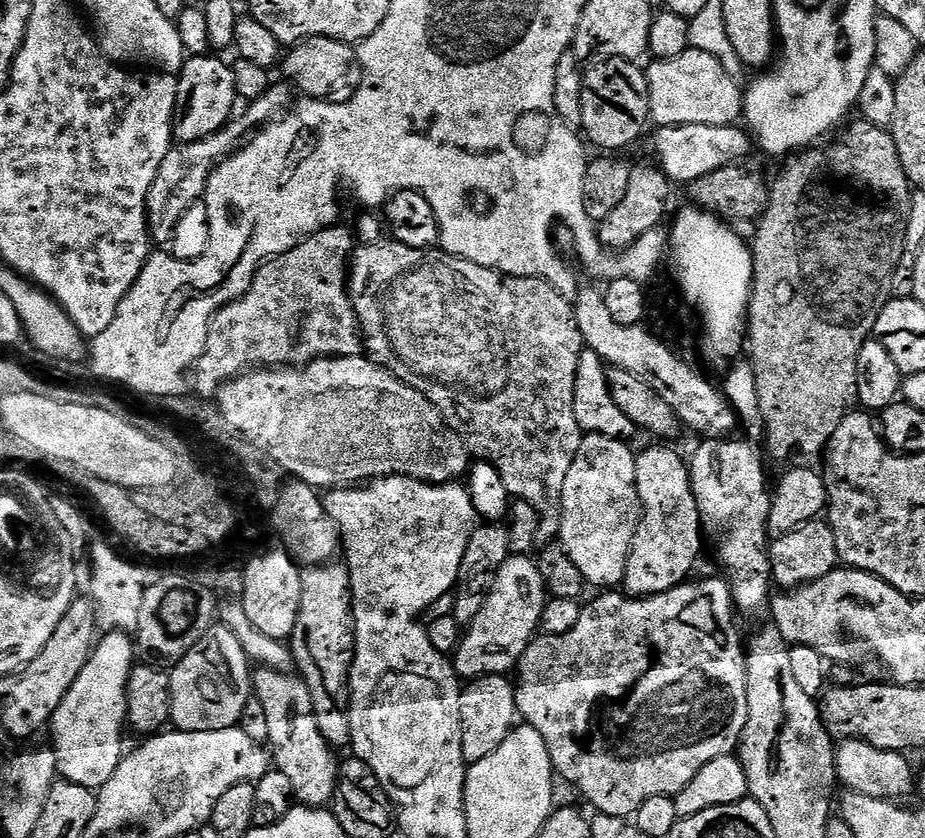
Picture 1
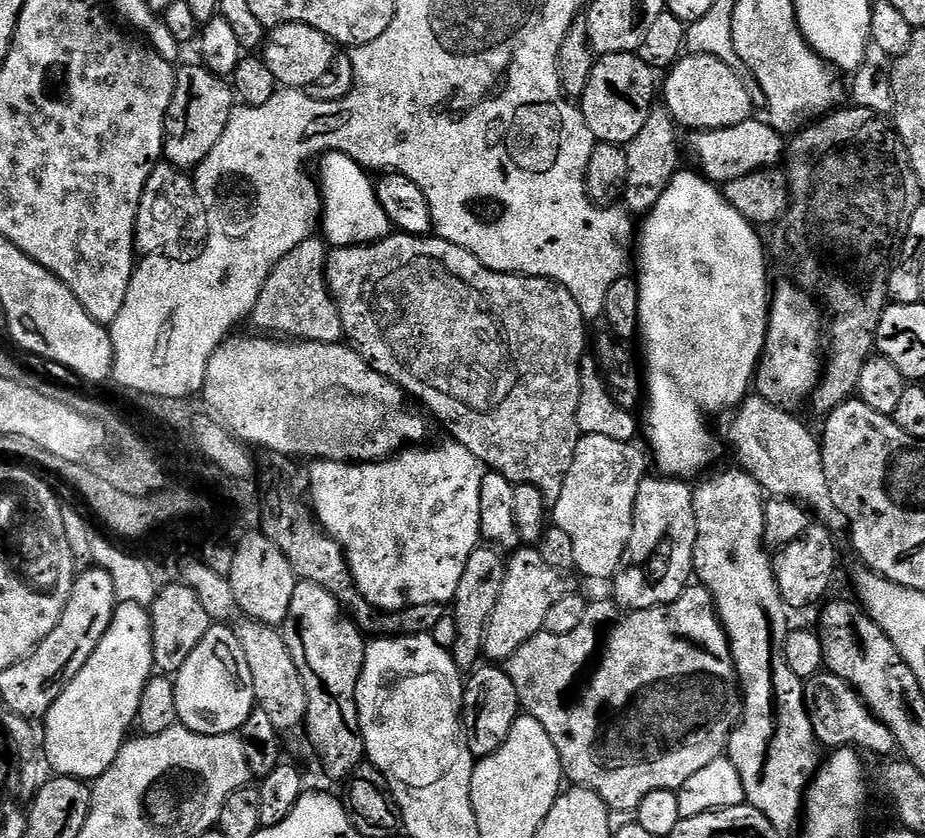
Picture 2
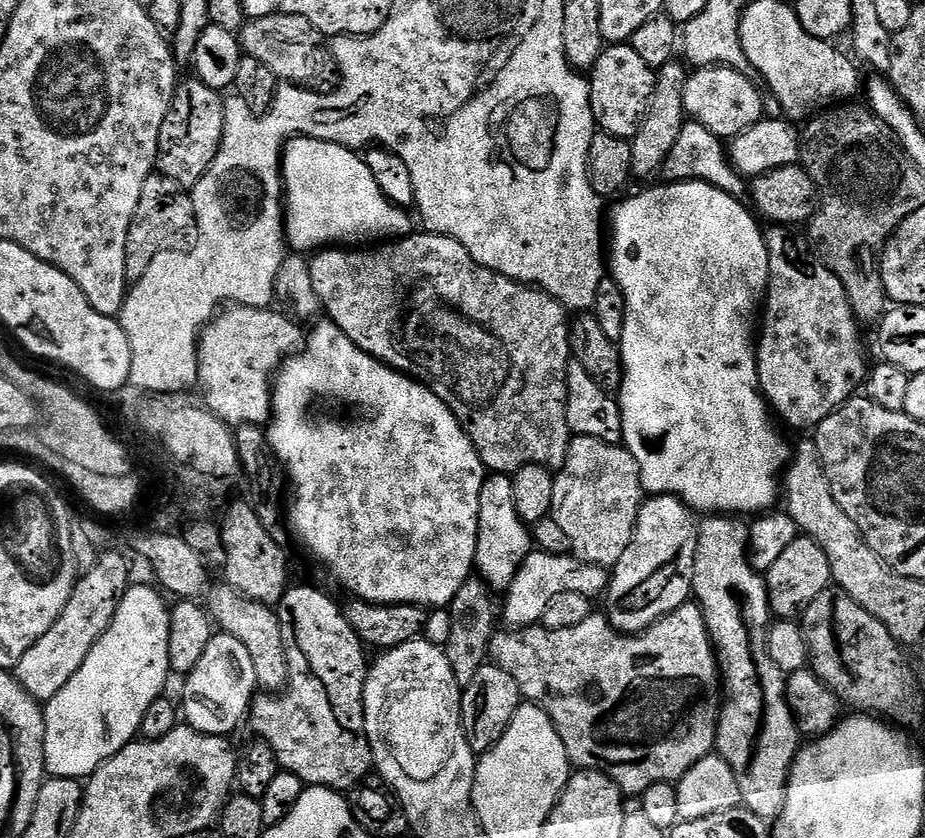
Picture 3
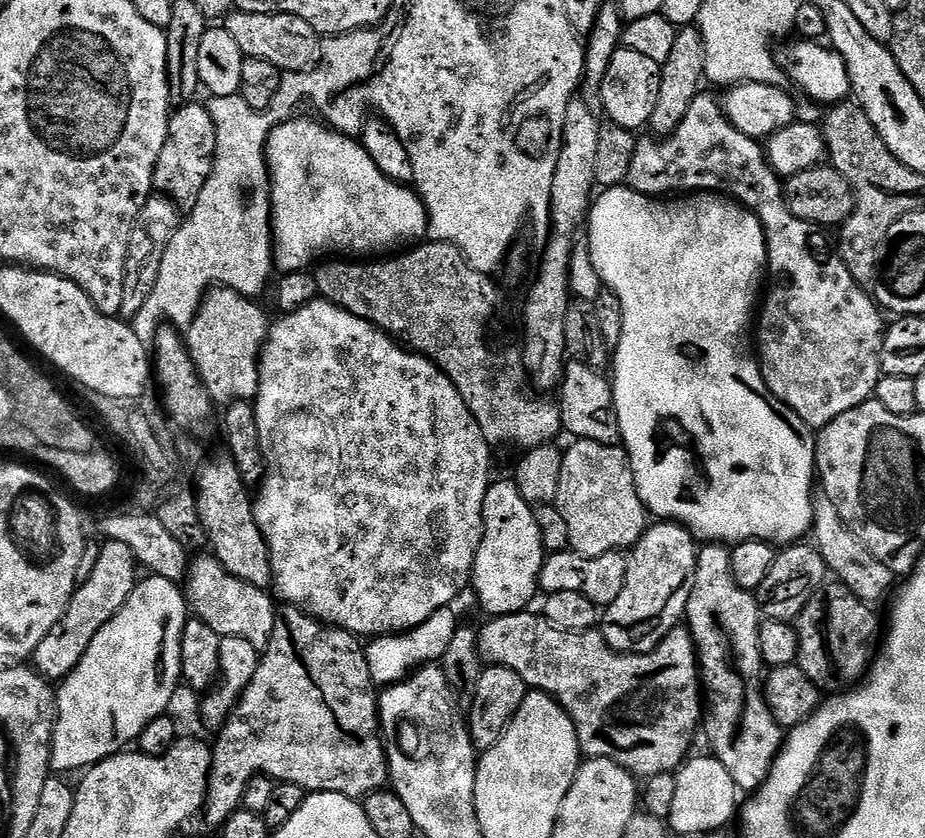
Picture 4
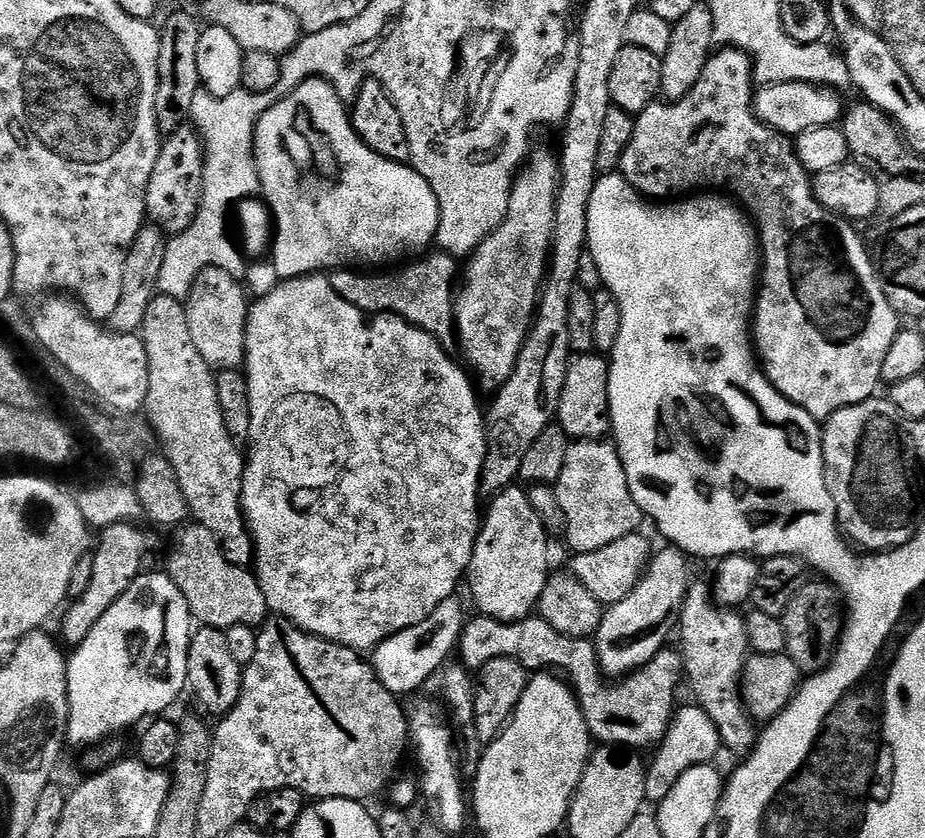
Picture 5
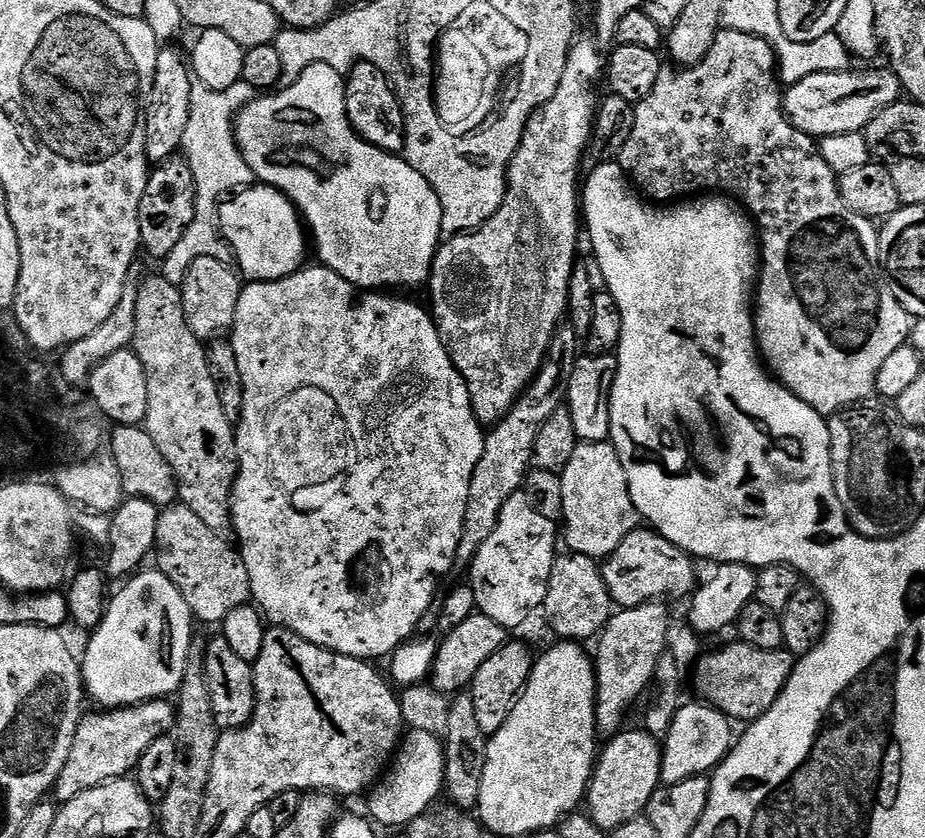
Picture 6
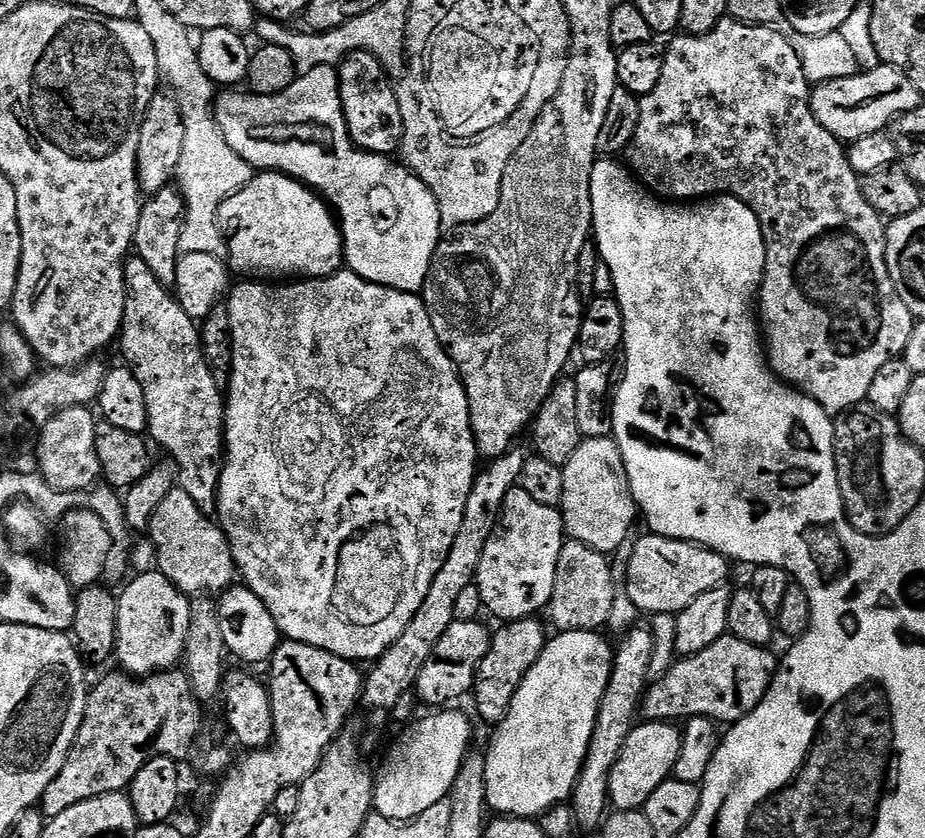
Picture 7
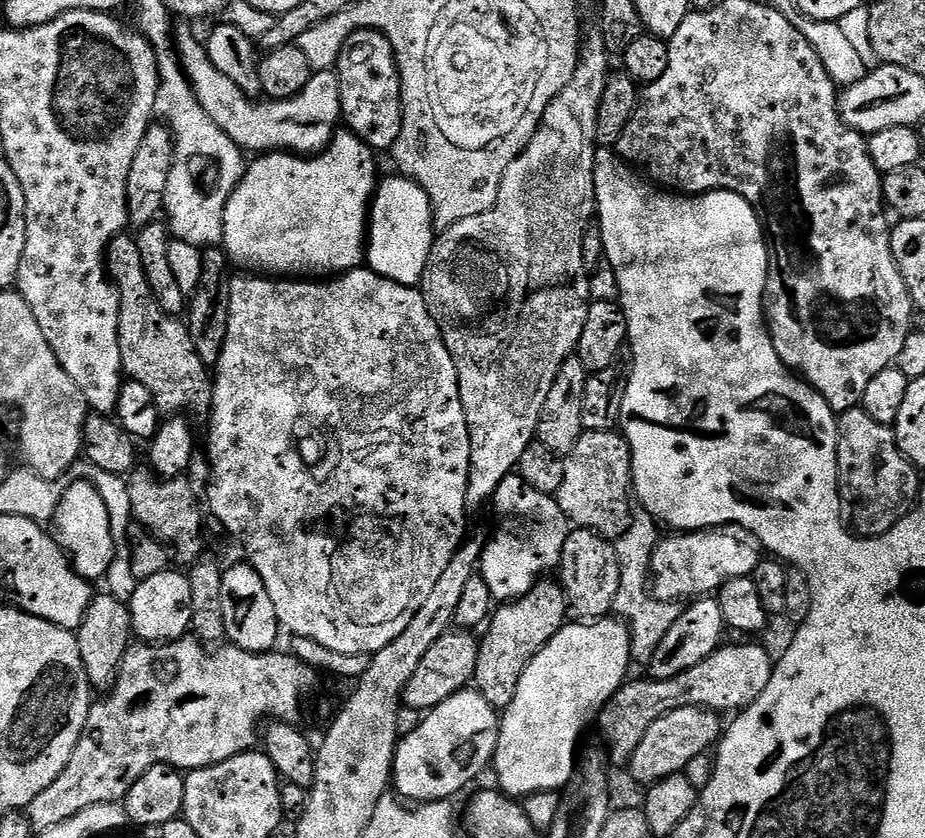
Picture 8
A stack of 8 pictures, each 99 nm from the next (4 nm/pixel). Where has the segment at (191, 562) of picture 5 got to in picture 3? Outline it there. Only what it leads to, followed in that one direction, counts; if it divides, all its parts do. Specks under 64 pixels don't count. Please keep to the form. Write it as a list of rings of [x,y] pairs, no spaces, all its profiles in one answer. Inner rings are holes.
[[[213,583],[206,593],[206,607],[217,629],[242,642],[254,662],[256,683],[265,693],[276,694],[288,683],[288,663],[282,642],[282,626],[269,605],[259,604],[238,594],[229,584]]]

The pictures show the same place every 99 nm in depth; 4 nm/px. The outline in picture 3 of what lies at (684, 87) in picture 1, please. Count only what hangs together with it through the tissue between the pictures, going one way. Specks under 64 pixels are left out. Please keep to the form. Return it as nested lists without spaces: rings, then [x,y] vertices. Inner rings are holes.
[[[719,66],[696,68],[686,82],[685,113],[695,123],[706,126],[706,130],[710,130],[716,136],[721,138],[737,136],[765,119],[764,100],[756,87],[753,80],[738,74],[738,70],[733,68]]]

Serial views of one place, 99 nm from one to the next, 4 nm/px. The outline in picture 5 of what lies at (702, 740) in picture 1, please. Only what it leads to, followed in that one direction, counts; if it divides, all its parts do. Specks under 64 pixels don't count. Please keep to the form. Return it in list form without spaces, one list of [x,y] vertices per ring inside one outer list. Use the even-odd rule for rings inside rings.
[[[476,614],[473,617],[473,620],[471,617],[465,623],[458,645],[458,660],[465,668],[479,670],[494,658],[510,658],[536,674],[545,670],[563,674],[576,693],[589,734],[593,741],[604,746],[617,750],[651,749],[659,745],[668,733],[678,707],[676,691],[680,684],[682,688],[682,681],[685,679],[684,658],[679,651],[672,649],[671,652],[671,647],[665,646],[649,664],[642,666],[637,672],[609,682],[600,669],[596,645],[591,639],[583,640],[558,634],[554,626],[539,618],[516,620],[507,624],[489,616]]]

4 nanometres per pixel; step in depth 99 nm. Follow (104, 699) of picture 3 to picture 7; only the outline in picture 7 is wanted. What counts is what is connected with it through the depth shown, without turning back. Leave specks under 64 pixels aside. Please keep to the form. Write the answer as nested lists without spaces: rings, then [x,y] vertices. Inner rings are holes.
[[[159,570],[142,572],[118,596],[118,634],[115,659],[125,673],[137,678],[154,672],[172,670],[181,663],[186,646],[186,630],[190,630],[190,600],[165,578]]]

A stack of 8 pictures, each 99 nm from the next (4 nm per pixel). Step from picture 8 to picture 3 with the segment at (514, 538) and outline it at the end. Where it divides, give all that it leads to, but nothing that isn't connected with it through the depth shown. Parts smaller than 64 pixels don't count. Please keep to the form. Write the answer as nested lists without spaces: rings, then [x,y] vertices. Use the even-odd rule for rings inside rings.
[[[492,474],[487,477],[482,486],[482,494],[478,498],[478,542],[476,543],[475,571],[479,579],[483,580],[493,590],[507,590],[514,582],[522,562],[528,553],[533,551],[534,541],[529,525],[518,514],[514,504],[513,477],[508,474]]]

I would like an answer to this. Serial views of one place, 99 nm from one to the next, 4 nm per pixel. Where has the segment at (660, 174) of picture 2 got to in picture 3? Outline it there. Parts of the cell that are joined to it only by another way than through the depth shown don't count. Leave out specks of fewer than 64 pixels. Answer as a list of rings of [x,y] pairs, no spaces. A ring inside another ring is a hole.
[[[680,62],[662,66],[656,72],[656,89],[652,95],[644,125],[630,141],[632,145],[632,175],[637,181],[644,180],[647,176],[654,175],[655,172],[657,175],[663,169],[670,150],[674,150],[674,142],[678,142],[678,134],[682,134],[686,123],[684,95],[689,75],[689,69]]]

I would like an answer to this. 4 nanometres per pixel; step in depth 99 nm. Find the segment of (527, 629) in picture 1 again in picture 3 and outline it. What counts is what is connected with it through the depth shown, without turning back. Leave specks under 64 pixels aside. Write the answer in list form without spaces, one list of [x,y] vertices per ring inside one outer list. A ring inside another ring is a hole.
[[[539,550],[528,553],[522,562],[514,582],[506,590],[508,596],[502,604],[502,620],[509,629],[530,628],[539,625],[546,614],[546,606],[550,606],[554,594],[586,594],[590,598],[603,597],[608,590],[610,572],[596,564],[587,564],[575,554],[555,556]]]

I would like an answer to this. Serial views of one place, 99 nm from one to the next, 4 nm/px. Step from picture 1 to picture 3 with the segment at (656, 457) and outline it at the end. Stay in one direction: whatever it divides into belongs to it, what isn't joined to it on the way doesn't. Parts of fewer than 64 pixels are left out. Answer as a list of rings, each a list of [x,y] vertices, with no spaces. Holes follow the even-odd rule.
[[[649,495],[641,503],[632,541],[611,569],[606,593],[607,618],[619,632],[645,632],[678,606],[689,603],[697,531],[697,517],[678,497]]]

